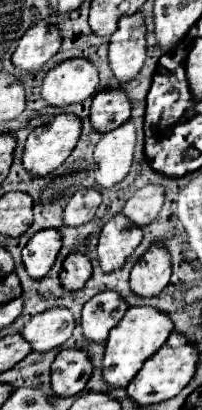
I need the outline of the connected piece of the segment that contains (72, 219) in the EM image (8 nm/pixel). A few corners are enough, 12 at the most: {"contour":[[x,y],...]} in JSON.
{"contour":[[97,188],[77,190],[65,208],[65,224],[81,226],[103,198]]}

